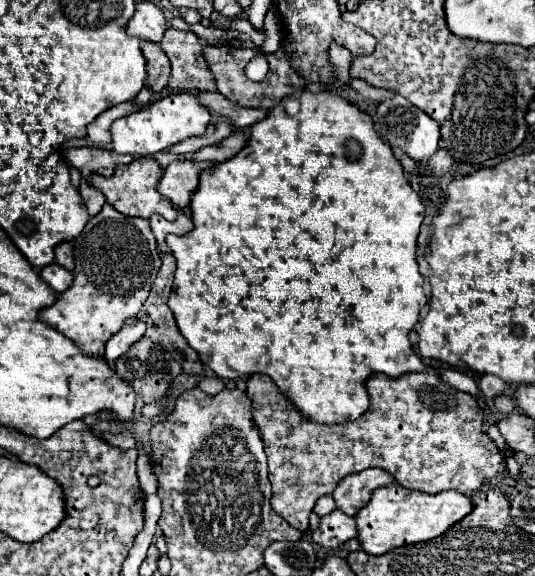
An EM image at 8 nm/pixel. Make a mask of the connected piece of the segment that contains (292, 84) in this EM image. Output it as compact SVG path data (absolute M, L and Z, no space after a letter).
M230 42L222 44L222 46L206 46L204 48L204 56L208 60L208 66L210 70L214 72L214 78L216 78L216 84L218 84L218 92L222 96L226 96L228 100L240 104L240 106L248 106L248 108L274 108L278 102L282 102L282 98L294 94L296 90L302 90L304 88L304 78L296 76L296 72L292 70L292 66L288 64L288 56L282 56L284 52L280 50L278 54L270 54L268 60L270 60L270 70L268 70L268 76L266 80L262 82L252 82L244 76L244 66L252 60L254 52L248 50L248 48L242 48L242 46L234 46Z

